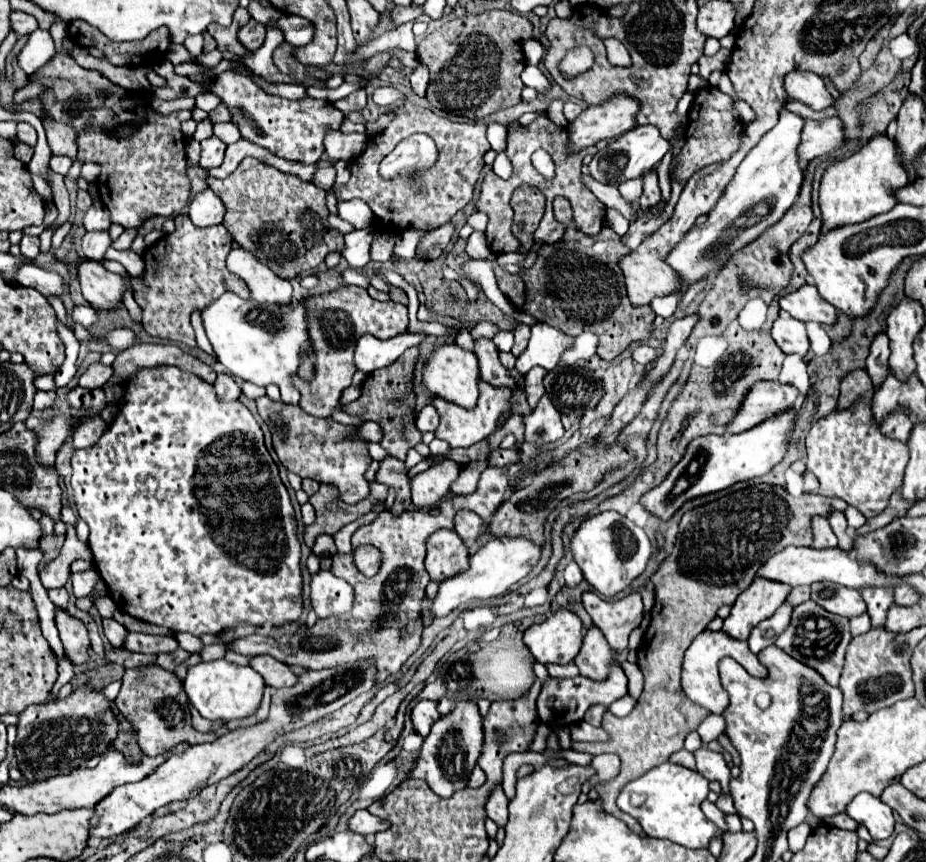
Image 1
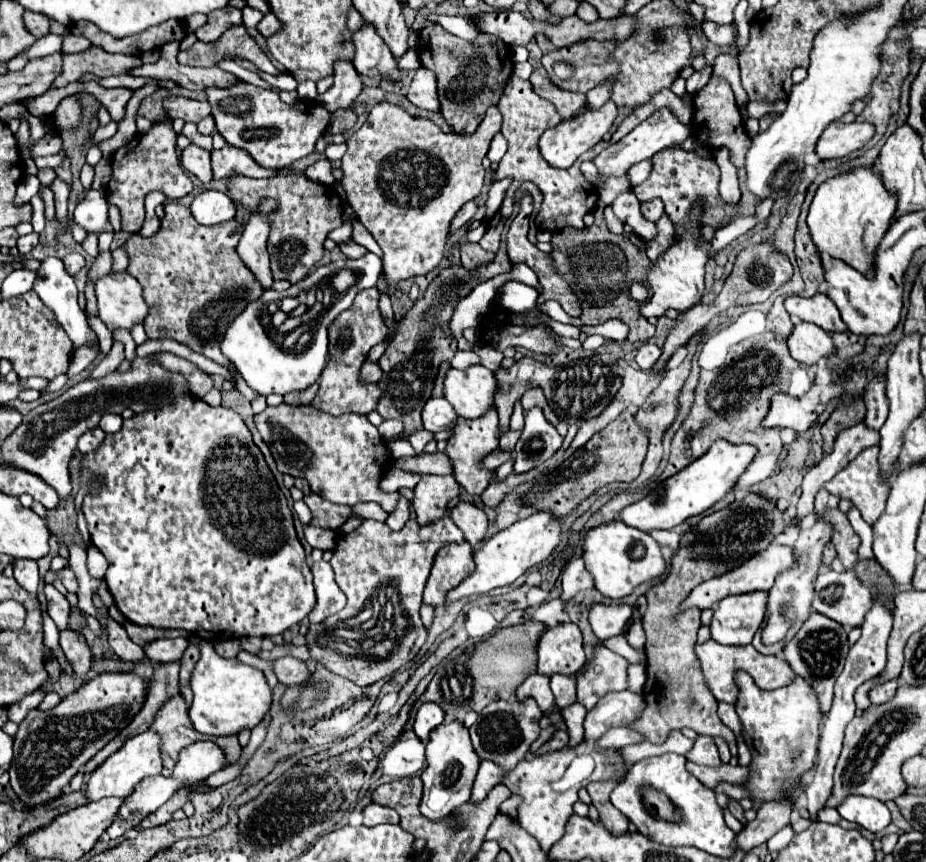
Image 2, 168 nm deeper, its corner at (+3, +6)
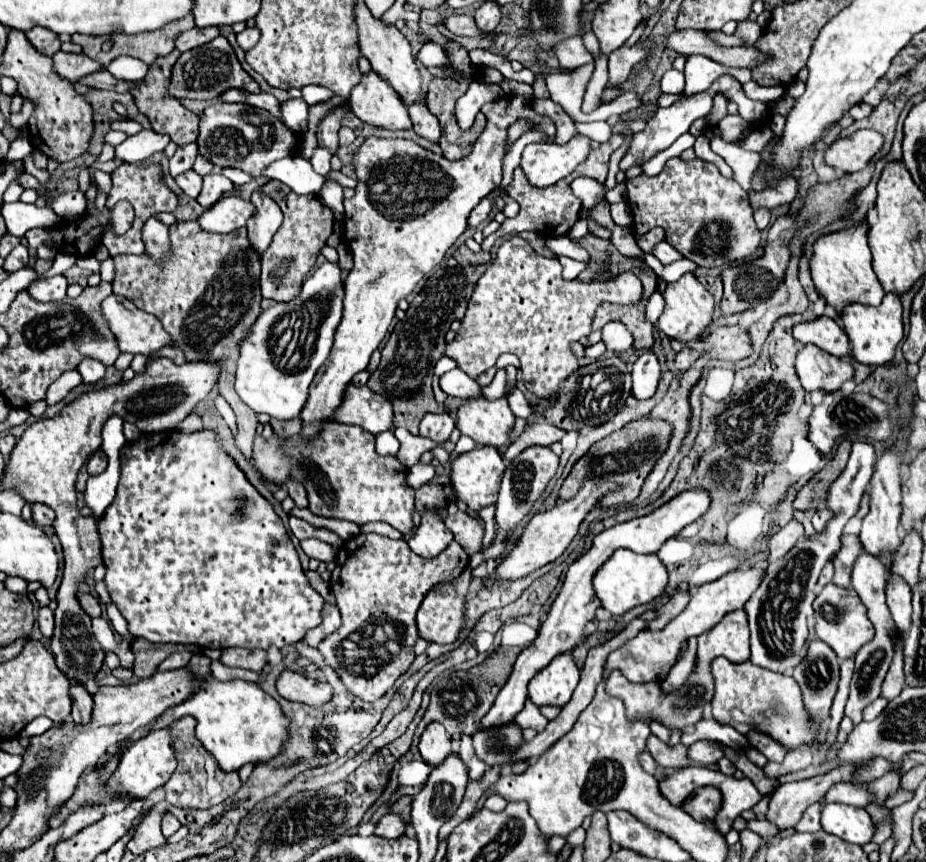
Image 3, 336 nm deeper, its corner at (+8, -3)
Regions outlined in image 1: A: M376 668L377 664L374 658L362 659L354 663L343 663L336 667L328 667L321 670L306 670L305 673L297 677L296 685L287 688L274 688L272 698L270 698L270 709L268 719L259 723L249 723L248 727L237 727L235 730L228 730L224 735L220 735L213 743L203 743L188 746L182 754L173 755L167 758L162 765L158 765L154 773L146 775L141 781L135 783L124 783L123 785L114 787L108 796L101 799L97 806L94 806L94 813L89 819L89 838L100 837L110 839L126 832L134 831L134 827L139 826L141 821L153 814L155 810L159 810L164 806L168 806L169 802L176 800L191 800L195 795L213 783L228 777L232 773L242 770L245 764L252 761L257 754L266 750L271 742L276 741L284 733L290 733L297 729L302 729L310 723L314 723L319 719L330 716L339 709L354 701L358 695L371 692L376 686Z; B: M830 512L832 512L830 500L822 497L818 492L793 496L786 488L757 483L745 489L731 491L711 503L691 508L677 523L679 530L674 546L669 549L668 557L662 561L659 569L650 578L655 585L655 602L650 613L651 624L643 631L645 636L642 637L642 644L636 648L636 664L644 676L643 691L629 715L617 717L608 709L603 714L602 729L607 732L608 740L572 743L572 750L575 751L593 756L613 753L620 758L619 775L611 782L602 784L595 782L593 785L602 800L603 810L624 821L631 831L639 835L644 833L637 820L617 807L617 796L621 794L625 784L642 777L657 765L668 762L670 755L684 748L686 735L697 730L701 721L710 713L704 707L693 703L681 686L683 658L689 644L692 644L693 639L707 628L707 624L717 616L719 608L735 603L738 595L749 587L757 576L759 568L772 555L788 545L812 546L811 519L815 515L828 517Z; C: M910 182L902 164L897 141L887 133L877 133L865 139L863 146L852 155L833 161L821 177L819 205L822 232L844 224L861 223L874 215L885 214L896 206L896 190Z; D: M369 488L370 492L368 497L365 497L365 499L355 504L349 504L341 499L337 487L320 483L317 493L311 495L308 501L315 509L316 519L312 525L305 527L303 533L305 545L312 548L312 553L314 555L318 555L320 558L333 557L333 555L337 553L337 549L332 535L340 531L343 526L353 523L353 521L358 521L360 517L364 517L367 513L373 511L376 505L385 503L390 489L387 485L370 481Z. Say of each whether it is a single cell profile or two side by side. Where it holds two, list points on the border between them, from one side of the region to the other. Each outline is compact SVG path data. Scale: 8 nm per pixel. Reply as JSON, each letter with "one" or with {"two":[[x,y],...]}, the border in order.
{"A":"one","B":"one","C":"one","D":{"two":[[331,536],[328,533],[319,534],[313,542],[312,548]]}}

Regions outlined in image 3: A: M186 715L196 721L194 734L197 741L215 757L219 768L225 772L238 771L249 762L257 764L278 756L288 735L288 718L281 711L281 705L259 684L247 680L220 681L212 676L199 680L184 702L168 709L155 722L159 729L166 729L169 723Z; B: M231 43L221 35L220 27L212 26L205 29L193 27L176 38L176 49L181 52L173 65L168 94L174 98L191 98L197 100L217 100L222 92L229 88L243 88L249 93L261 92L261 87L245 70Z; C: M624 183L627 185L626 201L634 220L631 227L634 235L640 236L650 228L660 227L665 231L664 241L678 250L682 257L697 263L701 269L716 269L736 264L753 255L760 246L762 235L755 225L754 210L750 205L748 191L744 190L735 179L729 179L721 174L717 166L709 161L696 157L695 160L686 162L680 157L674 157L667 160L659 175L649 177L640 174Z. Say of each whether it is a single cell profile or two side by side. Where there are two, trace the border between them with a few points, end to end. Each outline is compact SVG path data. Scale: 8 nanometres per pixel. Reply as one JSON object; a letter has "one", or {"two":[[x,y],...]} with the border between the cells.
{"A":"one","B":{"two":[[220,35],[211,41],[181,53]]},"C":"one"}

